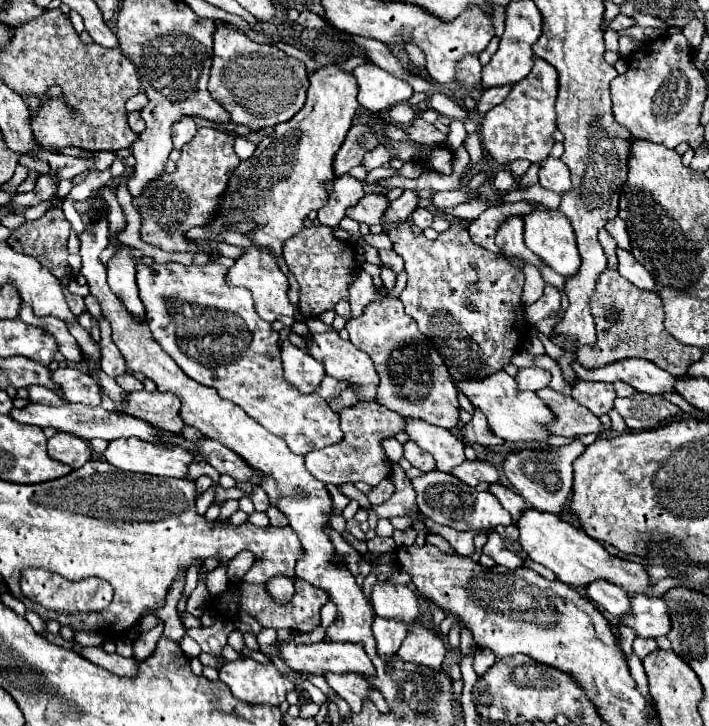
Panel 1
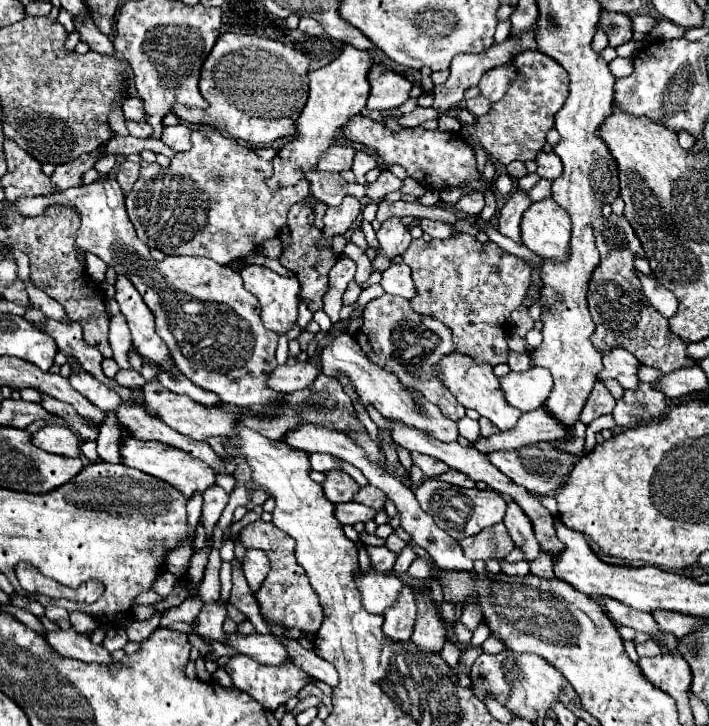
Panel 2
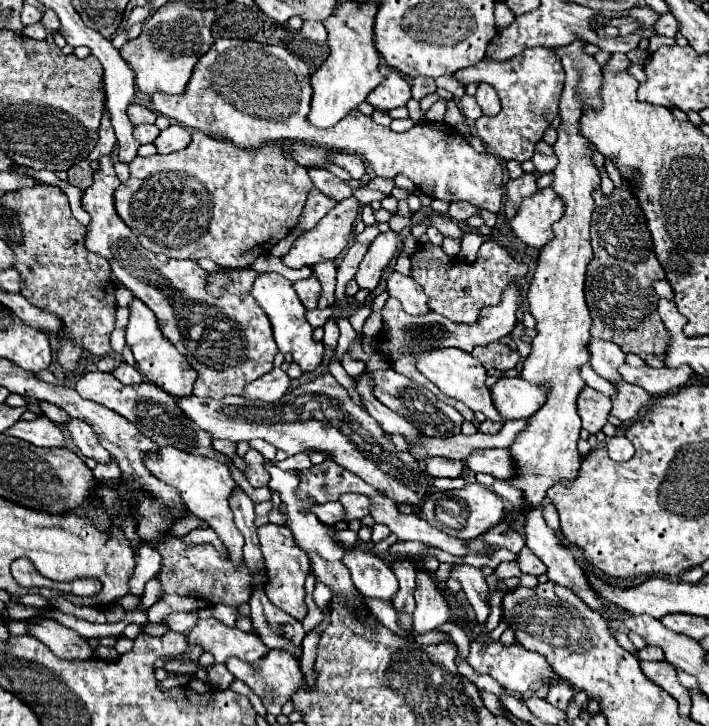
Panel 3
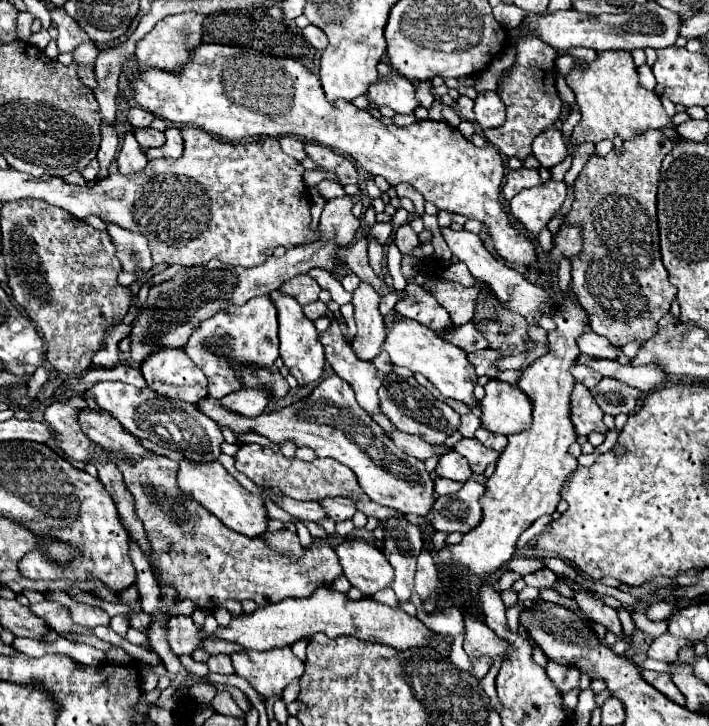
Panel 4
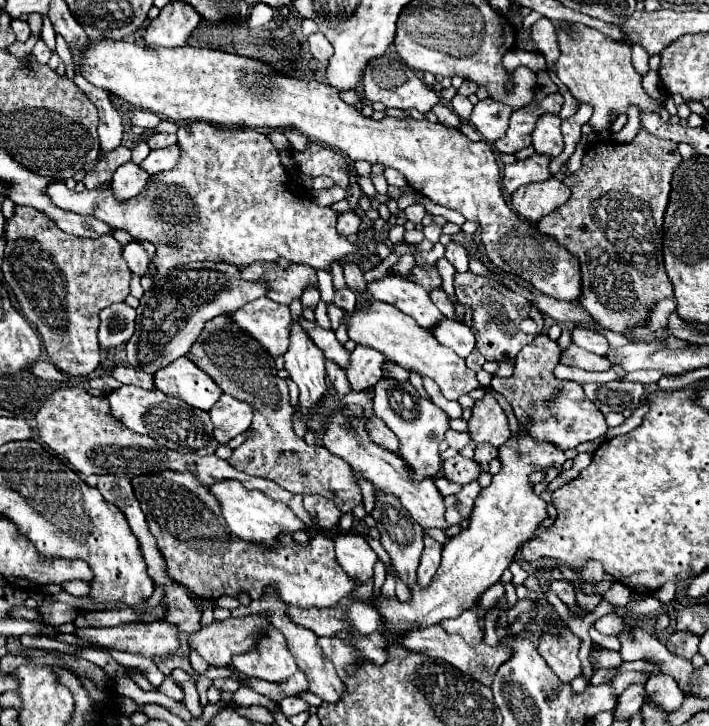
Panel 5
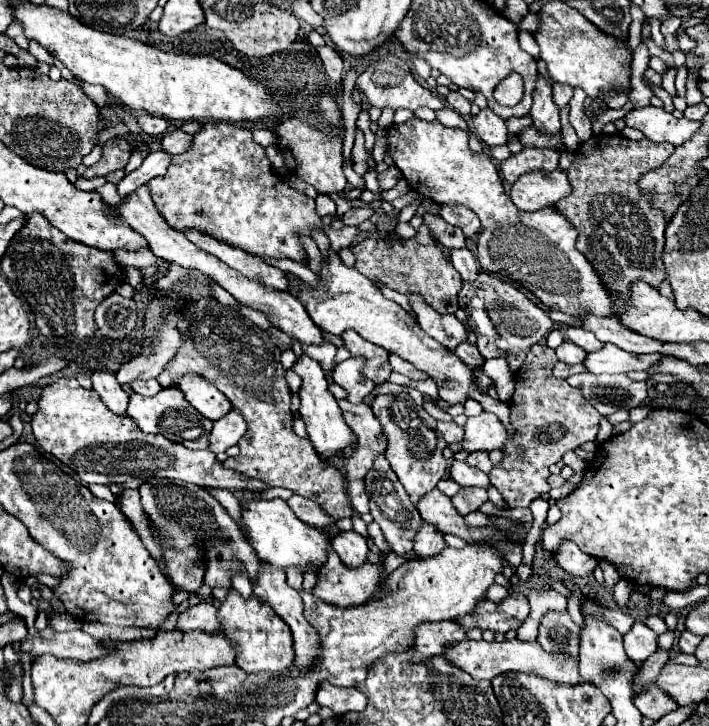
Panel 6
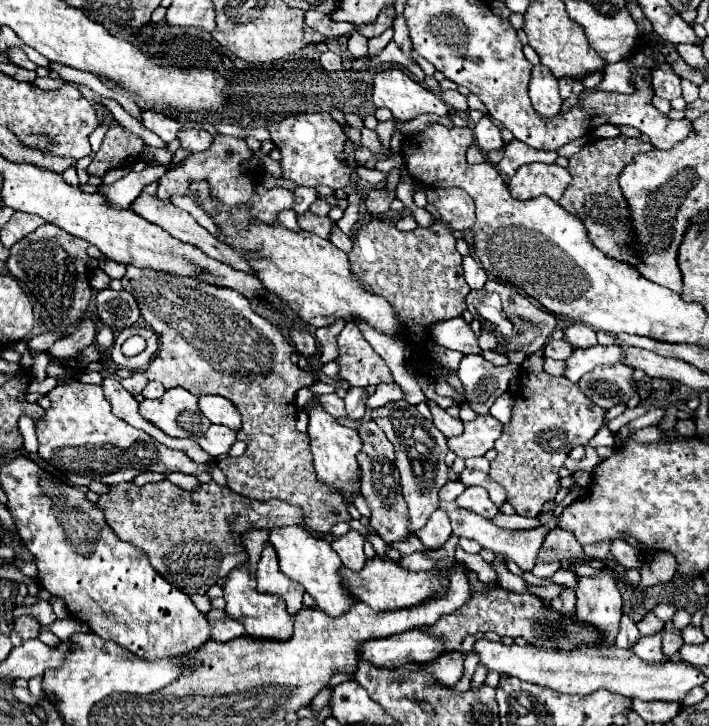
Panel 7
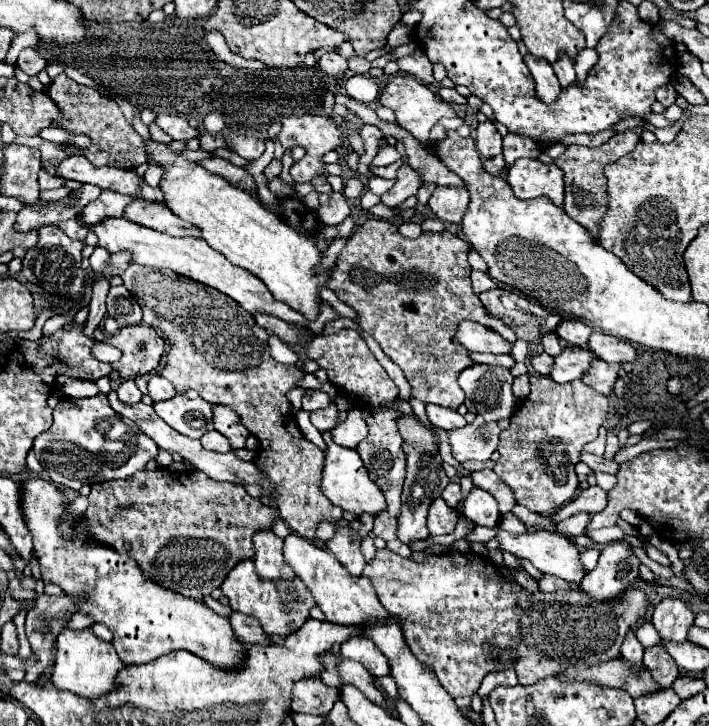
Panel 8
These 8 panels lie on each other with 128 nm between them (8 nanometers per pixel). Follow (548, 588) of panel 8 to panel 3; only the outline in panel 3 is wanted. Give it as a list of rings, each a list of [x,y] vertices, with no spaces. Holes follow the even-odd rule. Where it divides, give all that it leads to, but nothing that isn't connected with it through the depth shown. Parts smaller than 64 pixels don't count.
[[[552,680],[552,686],[550,686],[550,692],[548,692],[548,702],[558,706],[560,710],[566,710],[568,708],[568,702],[572,700],[576,688],[572,684],[568,684],[566,680]]]

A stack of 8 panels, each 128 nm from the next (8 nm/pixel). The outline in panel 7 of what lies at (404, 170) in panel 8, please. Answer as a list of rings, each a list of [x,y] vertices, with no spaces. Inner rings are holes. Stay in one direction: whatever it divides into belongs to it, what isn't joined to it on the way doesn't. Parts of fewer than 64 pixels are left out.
[[[370,190],[366,198],[366,210],[370,214],[388,212],[390,202],[396,198],[396,190]]]

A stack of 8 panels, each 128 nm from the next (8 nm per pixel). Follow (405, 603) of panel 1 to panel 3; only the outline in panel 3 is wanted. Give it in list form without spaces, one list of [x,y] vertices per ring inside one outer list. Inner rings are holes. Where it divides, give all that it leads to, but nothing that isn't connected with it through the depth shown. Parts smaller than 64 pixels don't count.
[[[352,548],[342,558],[344,566],[352,574],[352,582],[362,596],[392,600],[398,590],[396,574],[390,564],[378,554],[362,548]]]

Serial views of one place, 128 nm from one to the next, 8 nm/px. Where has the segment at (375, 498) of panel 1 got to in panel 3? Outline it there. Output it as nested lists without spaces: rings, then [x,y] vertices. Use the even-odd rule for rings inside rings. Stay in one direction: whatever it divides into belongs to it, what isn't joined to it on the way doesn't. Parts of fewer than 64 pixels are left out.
[[[342,494],[338,500],[344,508],[344,522],[352,522],[352,520],[362,520],[370,510],[370,500],[362,494]]]

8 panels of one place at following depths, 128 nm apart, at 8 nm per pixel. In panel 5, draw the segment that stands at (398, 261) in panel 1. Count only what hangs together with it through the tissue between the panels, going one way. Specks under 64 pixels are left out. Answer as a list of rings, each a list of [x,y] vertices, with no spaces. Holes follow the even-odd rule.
[[[446,320],[440,322],[442,326],[434,330],[434,336],[440,340],[440,344],[452,348],[458,356],[468,356],[474,350],[476,338],[472,334],[472,330],[466,324],[454,322],[454,320]]]

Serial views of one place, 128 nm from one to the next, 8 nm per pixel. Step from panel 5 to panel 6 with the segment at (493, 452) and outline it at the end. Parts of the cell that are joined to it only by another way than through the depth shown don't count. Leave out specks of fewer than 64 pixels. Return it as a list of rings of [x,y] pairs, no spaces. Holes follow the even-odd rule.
[[[472,452],[466,462],[468,462],[470,466],[486,472],[486,474],[488,474],[490,468],[492,468],[492,462],[490,462],[490,458],[488,458],[488,452]]]

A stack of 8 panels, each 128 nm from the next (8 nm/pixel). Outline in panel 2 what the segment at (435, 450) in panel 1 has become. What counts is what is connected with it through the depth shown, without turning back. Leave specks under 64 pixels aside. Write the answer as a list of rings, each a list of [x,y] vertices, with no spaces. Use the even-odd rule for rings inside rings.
[[[342,334],[342,336],[334,338],[322,350],[320,364],[322,364],[322,372],[328,374],[328,376],[336,376],[336,372],[346,372],[350,376],[350,380],[354,382],[362,404],[366,406],[370,402],[384,418],[402,420],[404,424],[416,426],[416,428],[424,430],[426,434],[432,434],[432,438],[438,438],[442,442],[456,442],[456,438],[458,438],[456,422],[446,418],[436,404],[432,404],[424,398],[424,394],[420,394],[418,390],[412,390],[410,386],[404,386],[396,374],[390,374],[384,368],[376,366],[364,354],[364,350],[358,346],[358,342],[354,338],[350,338],[348,334]]]

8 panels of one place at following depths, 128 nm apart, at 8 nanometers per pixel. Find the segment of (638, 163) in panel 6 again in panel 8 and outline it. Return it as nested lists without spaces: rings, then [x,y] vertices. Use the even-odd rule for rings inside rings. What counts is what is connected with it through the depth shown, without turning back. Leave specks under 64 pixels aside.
[[[626,128],[624,132],[618,132],[612,136],[608,142],[604,142],[598,148],[588,148],[588,146],[568,146],[562,156],[558,156],[554,162],[558,168],[564,172],[564,182],[566,182],[566,200],[564,200],[564,212],[574,218],[578,224],[582,224],[592,236],[598,234],[598,218],[604,212],[606,206],[606,182],[604,182],[604,172],[602,168],[608,162],[614,162],[616,158],[622,158],[634,146],[640,142],[640,136]]]

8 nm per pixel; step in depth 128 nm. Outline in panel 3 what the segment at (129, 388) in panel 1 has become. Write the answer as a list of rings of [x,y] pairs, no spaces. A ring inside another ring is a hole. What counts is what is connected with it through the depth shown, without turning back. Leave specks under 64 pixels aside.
[[[122,362],[114,372],[112,372],[122,384],[142,384],[144,382],[144,378],[142,378],[142,374],[138,372],[138,368],[134,368],[134,366],[130,366],[130,364],[126,364],[126,362]]]

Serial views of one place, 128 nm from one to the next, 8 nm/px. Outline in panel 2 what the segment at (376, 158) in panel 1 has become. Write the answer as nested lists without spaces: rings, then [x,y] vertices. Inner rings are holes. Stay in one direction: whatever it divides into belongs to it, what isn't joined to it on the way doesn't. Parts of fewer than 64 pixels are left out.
[[[358,148],[356,154],[354,154],[354,164],[352,164],[352,172],[356,174],[358,184],[366,184],[366,178],[364,178],[364,176],[366,176],[366,172],[372,170],[372,168],[376,168],[376,160],[374,160],[374,156]]]

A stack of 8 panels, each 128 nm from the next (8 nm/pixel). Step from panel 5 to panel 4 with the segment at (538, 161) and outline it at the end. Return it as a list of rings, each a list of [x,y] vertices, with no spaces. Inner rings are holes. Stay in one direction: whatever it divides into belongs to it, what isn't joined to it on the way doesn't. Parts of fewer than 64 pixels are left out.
[[[518,168],[518,170],[508,170],[506,176],[506,184],[504,184],[504,198],[512,200],[514,194],[518,194],[524,188],[532,188],[532,186],[540,186],[542,178],[538,174],[538,170],[528,170],[528,168]]]

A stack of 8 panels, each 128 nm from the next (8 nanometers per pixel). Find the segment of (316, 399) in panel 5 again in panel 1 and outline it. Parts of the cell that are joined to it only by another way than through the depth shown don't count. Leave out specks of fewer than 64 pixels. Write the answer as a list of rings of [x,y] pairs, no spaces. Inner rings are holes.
[[[258,246],[246,248],[244,256],[238,258],[236,264],[228,270],[228,284],[230,286],[244,286],[244,288],[248,288],[252,292],[252,296],[254,296],[256,312],[260,314],[260,318],[264,318],[268,322],[274,322],[280,314],[294,316],[294,306],[288,300],[290,284],[286,280],[286,276],[280,272],[278,260],[270,252],[258,250]]]

